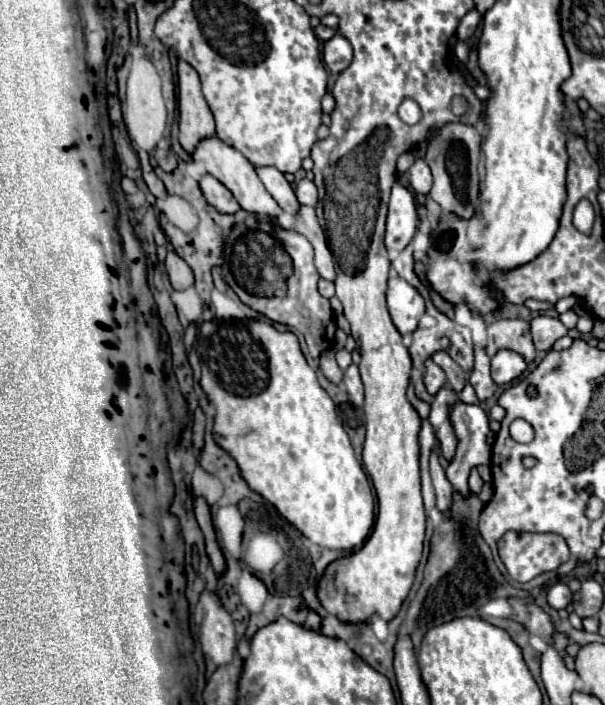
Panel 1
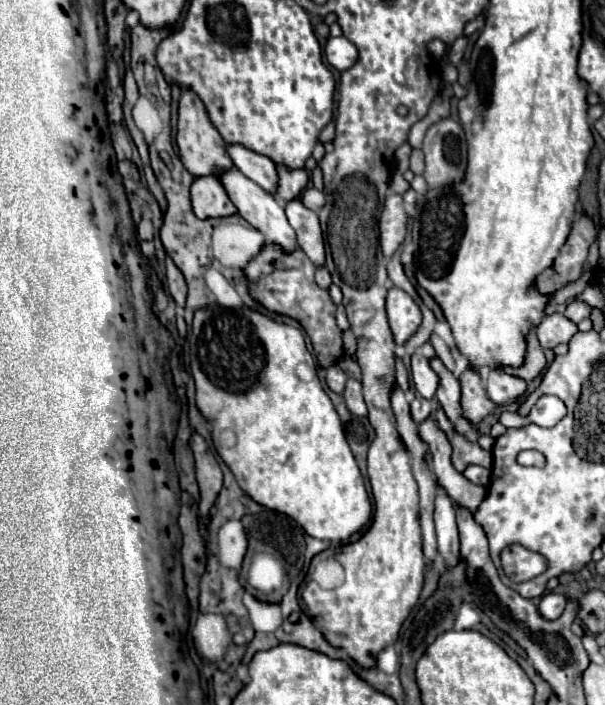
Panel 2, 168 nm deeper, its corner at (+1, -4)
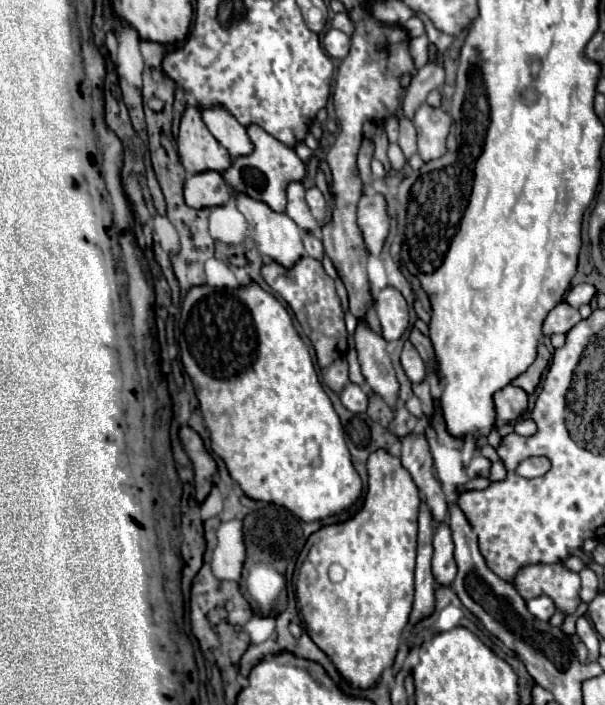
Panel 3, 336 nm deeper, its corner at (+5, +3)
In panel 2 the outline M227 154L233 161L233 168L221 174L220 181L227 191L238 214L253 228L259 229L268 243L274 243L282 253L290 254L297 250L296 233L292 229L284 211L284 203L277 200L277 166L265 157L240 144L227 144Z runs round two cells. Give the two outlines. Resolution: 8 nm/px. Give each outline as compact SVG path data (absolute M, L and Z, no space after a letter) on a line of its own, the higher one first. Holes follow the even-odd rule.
M227 144L227 154L240 173L275 196L278 182L277 166L269 157L255 153L240 144Z
M235 166L220 176L221 184L228 197L230 197L233 205L237 208L238 214L247 221L253 228L259 229L264 239L268 243L274 243L281 249L282 253L290 254L297 250L298 243L296 241L296 233L292 229L289 220L284 211L284 203L277 200L274 195L267 193L265 189L260 188L259 184L255 184L251 179L240 173Z

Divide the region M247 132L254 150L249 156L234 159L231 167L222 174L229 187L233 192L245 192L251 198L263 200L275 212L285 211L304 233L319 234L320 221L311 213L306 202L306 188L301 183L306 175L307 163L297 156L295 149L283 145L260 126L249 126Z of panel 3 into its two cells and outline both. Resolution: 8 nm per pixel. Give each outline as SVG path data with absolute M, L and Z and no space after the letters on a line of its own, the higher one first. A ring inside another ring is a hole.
M249 126L247 132L254 146L252 154L234 159L231 167L222 174L223 178L233 192L245 192L251 198L263 200L275 212L284 212L287 186L292 182L302 182L306 175L307 163L297 156L295 149L283 145L260 126Z
M292 182L287 186L285 212L304 233L319 234L320 221L315 219L306 202L306 188L300 182Z

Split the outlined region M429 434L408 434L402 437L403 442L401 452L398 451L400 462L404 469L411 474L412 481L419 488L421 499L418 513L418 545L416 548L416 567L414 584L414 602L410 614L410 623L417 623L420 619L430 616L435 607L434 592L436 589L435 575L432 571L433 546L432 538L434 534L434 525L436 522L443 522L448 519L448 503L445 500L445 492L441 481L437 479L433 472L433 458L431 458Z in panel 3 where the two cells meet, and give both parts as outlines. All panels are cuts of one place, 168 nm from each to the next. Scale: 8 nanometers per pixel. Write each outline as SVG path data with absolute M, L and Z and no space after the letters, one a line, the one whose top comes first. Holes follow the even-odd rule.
M408 434L402 437L401 452L398 451L400 462L411 474L412 481L419 488L421 498L427 501L434 521L443 522L448 519L448 503L441 481L433 472L429 434Z
M424 498L420 499L418 513L418 545L416 548L416 567L414 584L414 602L410 614L410 623L430 616L435 607L435 575L432 571L432 538L436 521Z

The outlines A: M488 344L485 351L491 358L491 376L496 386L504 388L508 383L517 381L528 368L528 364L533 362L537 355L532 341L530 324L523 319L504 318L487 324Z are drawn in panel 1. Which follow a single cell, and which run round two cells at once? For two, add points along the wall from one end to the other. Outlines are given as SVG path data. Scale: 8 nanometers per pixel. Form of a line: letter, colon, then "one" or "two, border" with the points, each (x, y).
A: two, border (491, 358), (500, 348), (510, 348), (516, 351), (527, 364)

